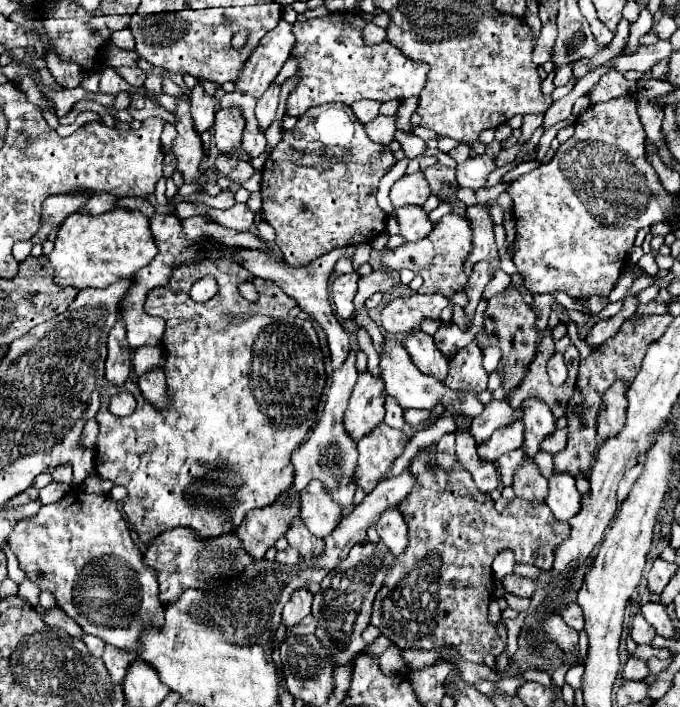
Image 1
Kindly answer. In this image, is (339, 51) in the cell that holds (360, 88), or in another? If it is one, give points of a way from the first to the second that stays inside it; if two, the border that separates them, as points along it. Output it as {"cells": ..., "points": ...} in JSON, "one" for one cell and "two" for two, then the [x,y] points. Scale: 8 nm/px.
{"cells":"one","points":[[349,71]]}

